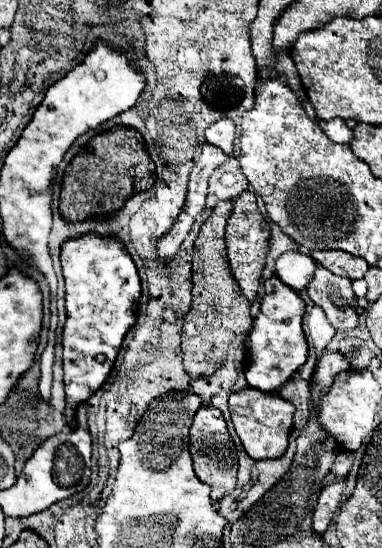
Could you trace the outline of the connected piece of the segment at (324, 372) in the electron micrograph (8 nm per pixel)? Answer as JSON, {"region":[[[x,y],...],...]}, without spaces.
{"region":[[[324,350],[324,356],[322,360],[318,362],[318,374],[314,378],[314,384],[312,386],[324,386],[328,388],[332,384],[332,378],[342,372],[342,370],[348,370],[350,364],[348,360],[340,354],[340,352],[330,352],[330,350]]]}

